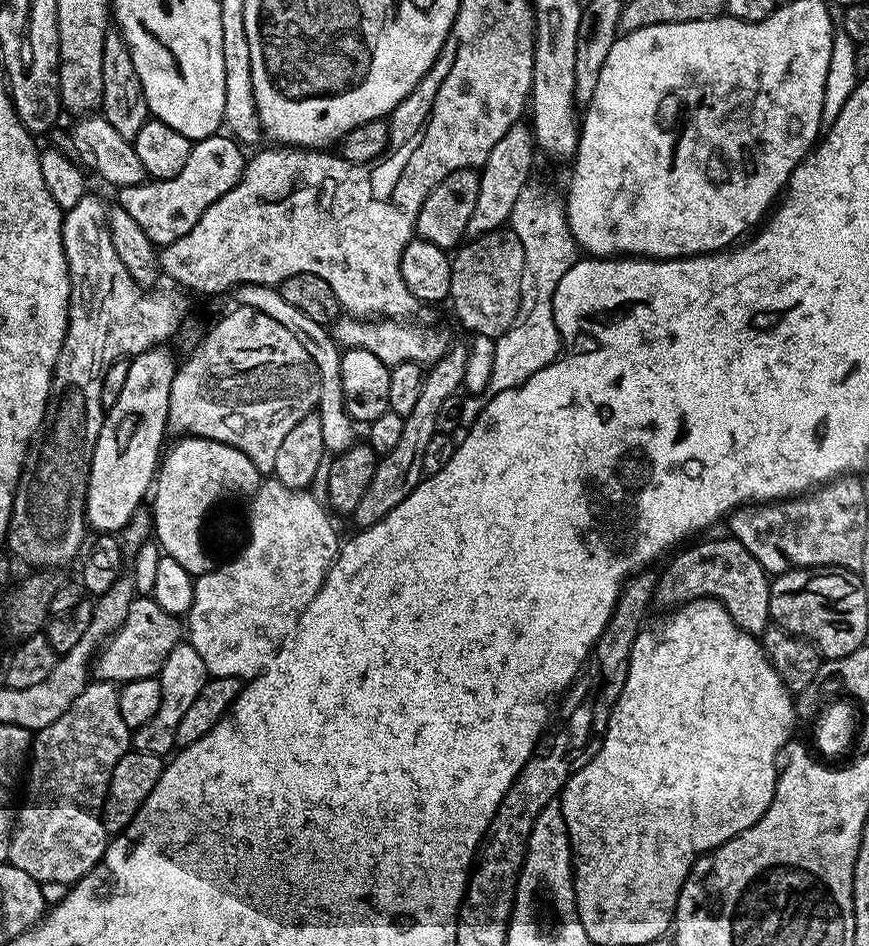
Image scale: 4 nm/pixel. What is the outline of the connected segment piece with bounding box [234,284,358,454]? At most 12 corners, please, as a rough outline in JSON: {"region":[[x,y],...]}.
{"region":[[240,284],[235,303],[274,318],[314,358],[314,409],[328,454],[357,443],[343,401],[342,349],[325,325],[270,284]]}

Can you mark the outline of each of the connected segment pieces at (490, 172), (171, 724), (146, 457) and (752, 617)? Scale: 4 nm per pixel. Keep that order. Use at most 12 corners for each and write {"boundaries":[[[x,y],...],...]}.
{"boundaries":[[[510,126],[482,165],[467,235],[503,229],[530,183],[534,137]],[[192,643],[160,667],[162,706],[131,733],[137,752],[164,758],[210,679]],[[178,360],[127,361],[90,462],[86,514],[116,534],[153,487]],[[704,540],[659,573],[655,603],[719,600],[770,624],[770,576],[742,542]]]}

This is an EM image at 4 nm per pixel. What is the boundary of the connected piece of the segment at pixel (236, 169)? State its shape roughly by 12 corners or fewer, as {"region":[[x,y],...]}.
{"region":[[195,141],[174,178],[120,188],[153,244],[190,234],[239,182],[245,149]]}

